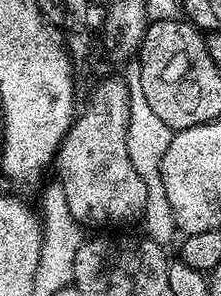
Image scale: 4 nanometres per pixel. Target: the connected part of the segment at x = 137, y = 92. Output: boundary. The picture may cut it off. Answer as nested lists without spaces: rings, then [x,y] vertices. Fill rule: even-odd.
[[[129,63],[127,68],[126,81],[130,96],[130,128],[127,145],[134,169],[138,170],[139,177],[146,184],[146,206],[142,215],[145,228],[143,231],[149,240],[168,246],[172,239],[173,241],[177,239],[178,229],[174,222],[174,214],[170,210],[170,198],[166,198],[166,186],[162,182],[162,157],[166,154],[166,146],[170,146],[174,129],[166,126],[166,122],[162,122],[162,118],[158,118],[158,114],[154,114],[154,110],[150,110],[150,105],[146,103],[146,94],[142,94],[139,63]]]

